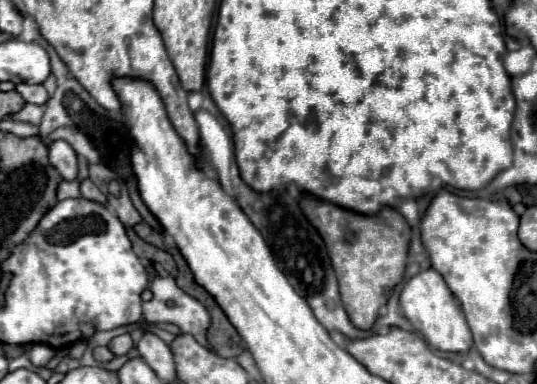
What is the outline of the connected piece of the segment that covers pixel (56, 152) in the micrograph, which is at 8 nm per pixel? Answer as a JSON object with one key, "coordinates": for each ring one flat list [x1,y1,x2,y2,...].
{"coordinates":[[66,141,50,143,50,163,58,169,62,179,66,181,78,179,78,159,74,149]]}

